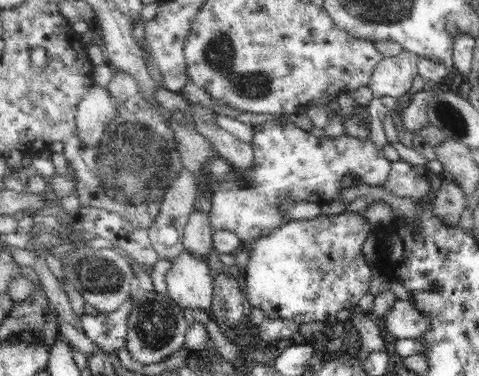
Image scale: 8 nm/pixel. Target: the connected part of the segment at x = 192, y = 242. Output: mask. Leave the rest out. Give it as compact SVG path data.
M193 210L184 228L184 250L208 262L213 245L212 235L210 216L206 212Z

